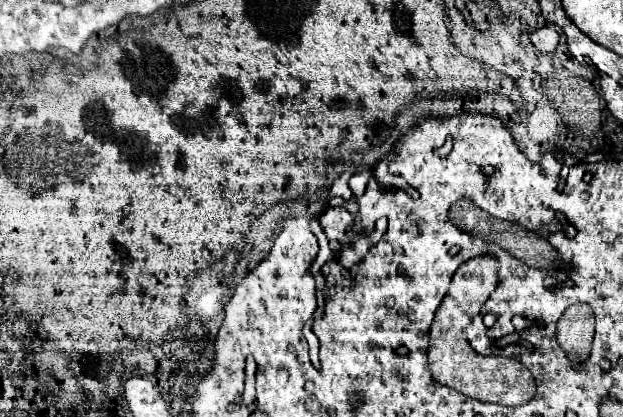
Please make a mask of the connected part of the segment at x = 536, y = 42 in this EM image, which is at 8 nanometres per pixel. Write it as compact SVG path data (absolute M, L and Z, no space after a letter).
M553 26L539 28L531 34L531 42L541 52L555 52L555 48L559 44L559 32Z

